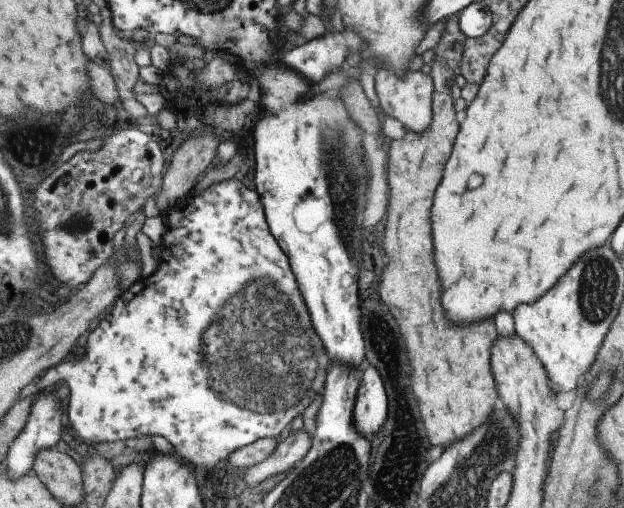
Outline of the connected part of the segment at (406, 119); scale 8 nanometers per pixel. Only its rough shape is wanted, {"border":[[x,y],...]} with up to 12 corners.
{"border":[[379,70],[374,80],[381,116],[405,130],[431,122],[430,75],[403,78]]}

